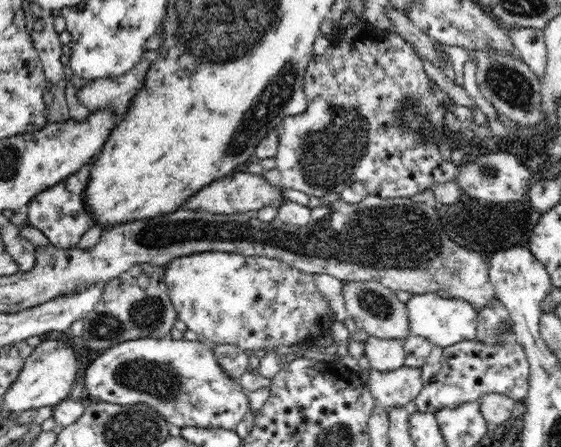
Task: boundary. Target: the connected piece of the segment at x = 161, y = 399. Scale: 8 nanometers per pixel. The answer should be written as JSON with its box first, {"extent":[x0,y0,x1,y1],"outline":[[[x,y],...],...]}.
{"extent":[85,338,249,431],"outline":[[[172,338],[133,339],[119,343],[93,360],[86,375],[85,396],[97,397],[97,401],[113,405],[146,405],[153,408],[173,427],[201,427],[203,429],[227,429],[235,431],[249,411],[247,392],[240,381],[230,377],[217,361],[214,351],[199,340],[186,341]]]}

